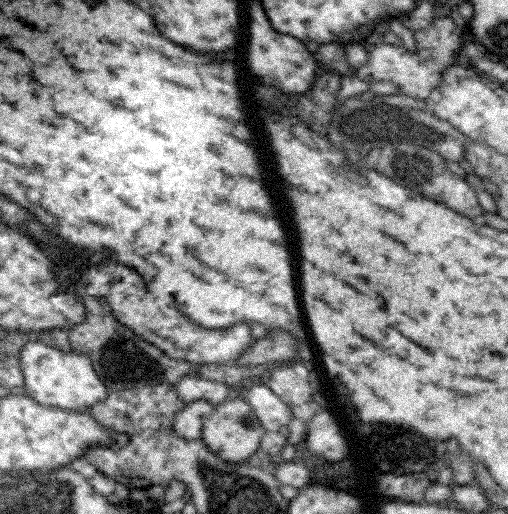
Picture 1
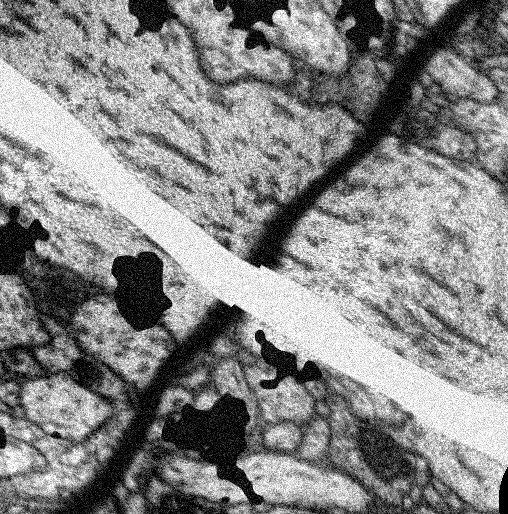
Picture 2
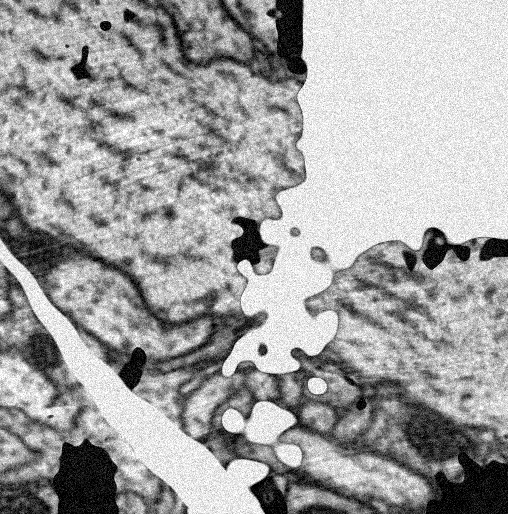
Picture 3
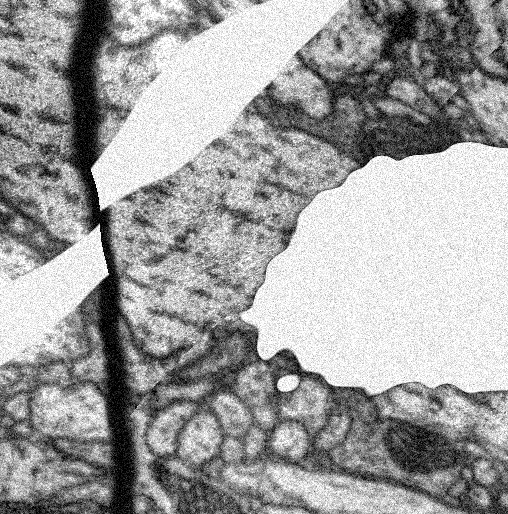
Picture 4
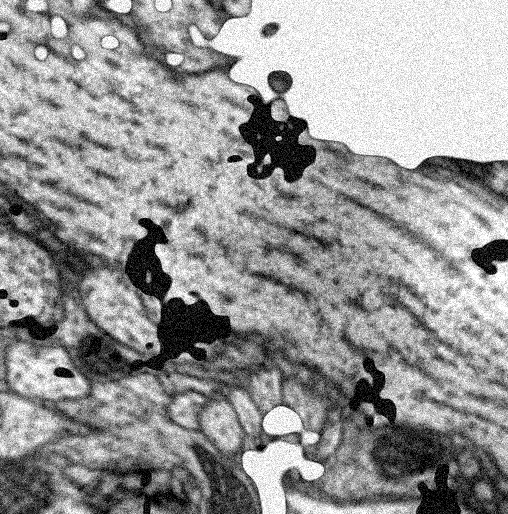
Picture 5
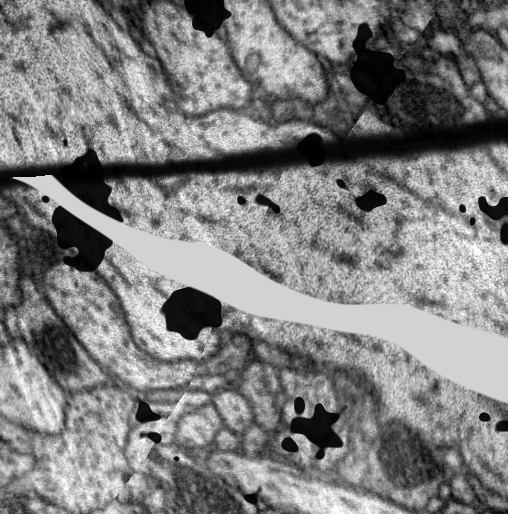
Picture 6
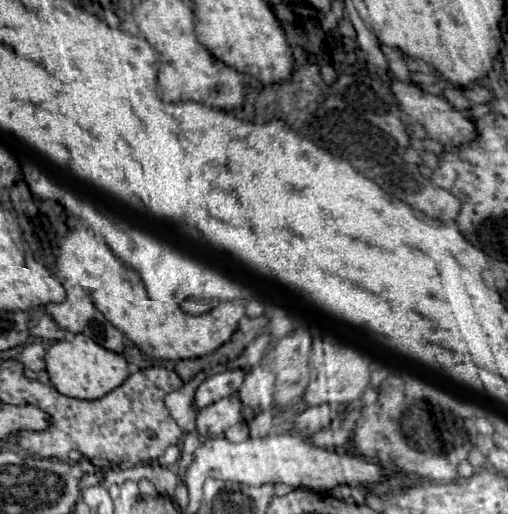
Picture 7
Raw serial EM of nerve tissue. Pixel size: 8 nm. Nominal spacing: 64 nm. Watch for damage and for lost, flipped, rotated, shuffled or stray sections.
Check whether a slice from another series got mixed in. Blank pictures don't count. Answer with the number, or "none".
none

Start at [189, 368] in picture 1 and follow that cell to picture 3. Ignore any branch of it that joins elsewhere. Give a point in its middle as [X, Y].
[42, 347]

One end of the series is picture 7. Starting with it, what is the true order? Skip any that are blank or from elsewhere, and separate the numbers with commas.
7, 2, 3, 6, 4, 5, 1

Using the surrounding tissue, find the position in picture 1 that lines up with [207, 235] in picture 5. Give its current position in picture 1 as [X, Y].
[223, 235]

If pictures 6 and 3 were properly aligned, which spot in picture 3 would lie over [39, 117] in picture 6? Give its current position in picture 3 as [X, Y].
[37, 80]

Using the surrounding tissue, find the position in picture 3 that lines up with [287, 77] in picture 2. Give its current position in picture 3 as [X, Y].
[253, 60]

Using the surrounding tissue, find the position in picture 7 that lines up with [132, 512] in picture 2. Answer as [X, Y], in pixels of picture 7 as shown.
[187, 513]

